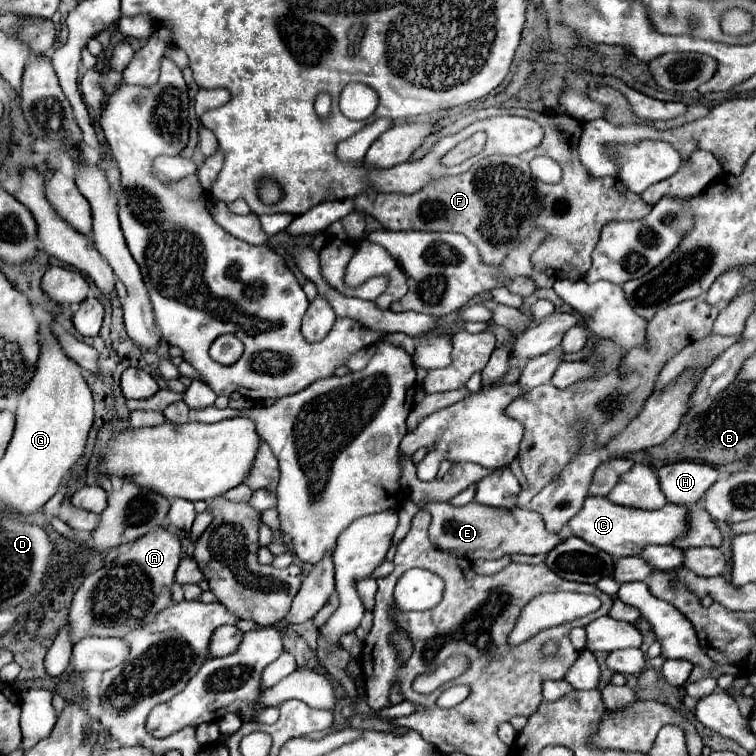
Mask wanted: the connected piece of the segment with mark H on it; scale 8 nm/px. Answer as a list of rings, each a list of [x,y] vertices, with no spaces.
[[[674,462],[658,470],[660,488],[668,502],[680,506],[696,504],[706,490],[716,482],[718,470],[710,464],[698,462]]]

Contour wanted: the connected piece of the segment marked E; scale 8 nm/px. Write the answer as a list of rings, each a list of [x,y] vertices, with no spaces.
[[[428,502],[426,510],[432,514],[430,522],[430,540],[438,550],[452,552],[456,556],[468,560],[494,560],[504,554],[548,554],[564,536],[558,532],[548,532],[544,528],[544,520],[538,512],[530,512],[524,508],[488,508],[478,502],[470,502],[466,506],[452,506],[450,502]]]

